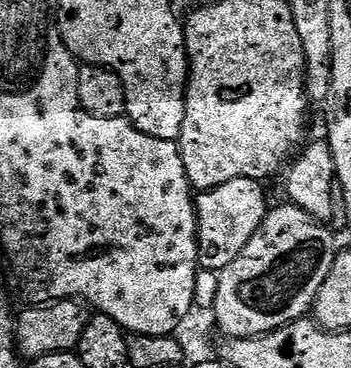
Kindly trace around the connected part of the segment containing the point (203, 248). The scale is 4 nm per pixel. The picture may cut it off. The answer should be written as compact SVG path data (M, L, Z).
M230 181L195 197L195 218L199 228L199 268L220 274L257 235L269 208L267 193L258 181Z

